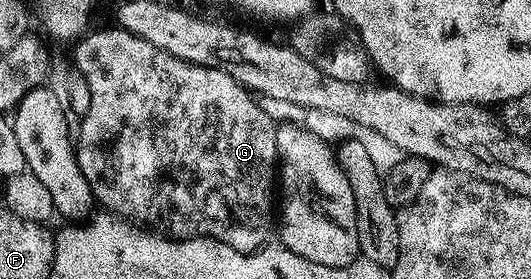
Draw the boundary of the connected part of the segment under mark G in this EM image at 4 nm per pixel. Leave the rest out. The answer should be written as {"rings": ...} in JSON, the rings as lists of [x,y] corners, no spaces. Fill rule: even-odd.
{"rings":[[[112,26],[112,28],[103,28],[100,32],[88,31],[86,35],[82,37],[74,45],[75,48],[75,64],[73,68],[78,75],[85,78],[85,82],[89,86],[89,94],[91,95],[91,111],[89,113],[89,122],[83,124],[83,138],[75,147],[75,156],[79,160],[81,166],[81,174],[85,174],[85,182],[89,182],[91,187],[91,195],[96,201],[99,200],[106,211],[122,218],[131,221],[136,226],[142,226],[156,234],[162,234],[168,238],[174,238],[176,240],[191,240],[194,236],[208,236],[210,240],[216,240],[217,242],[225,242],[225,246],[229,246],[233,250],[238,252],[256,252],[258,248],[263,247],[268,243],[270,234],[273,232],[273,189],[277,184],[277,161],[279,155],[277,154],[277,134],[275,129],[277,127],[276,121],[271,121],[271,116],[262,108],[261,105],[255,104],[256,97],[252,93],[248,92],[246,88],[240,86],[233,78],[229,78],[229,74],[225,74],[221,70],[213,70],[212,68],[206,68],[205,66],[197,66],[196,64],[186,64],[181,58],[173,58],[173,54],[165,54],[165,50],[157,50],[157,46],[153,46],[153,42],[145,42],[145,38],[137,38],[133,34],[129,34],[126,30],[118,26]]]}

